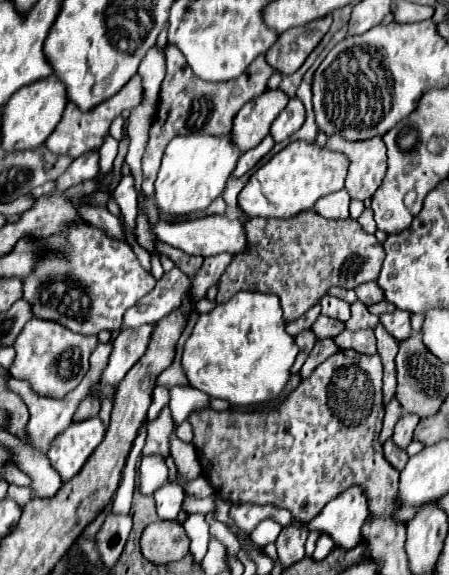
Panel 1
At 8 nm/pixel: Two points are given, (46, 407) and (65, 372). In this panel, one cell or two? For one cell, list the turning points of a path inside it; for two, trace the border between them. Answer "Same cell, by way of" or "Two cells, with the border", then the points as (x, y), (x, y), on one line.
Two cells, with the border (28, 383), (42, 397), (54, 398), (55, 400), (63, 399), (81, 383), (85, 374), (89, 371), (90, 359)

